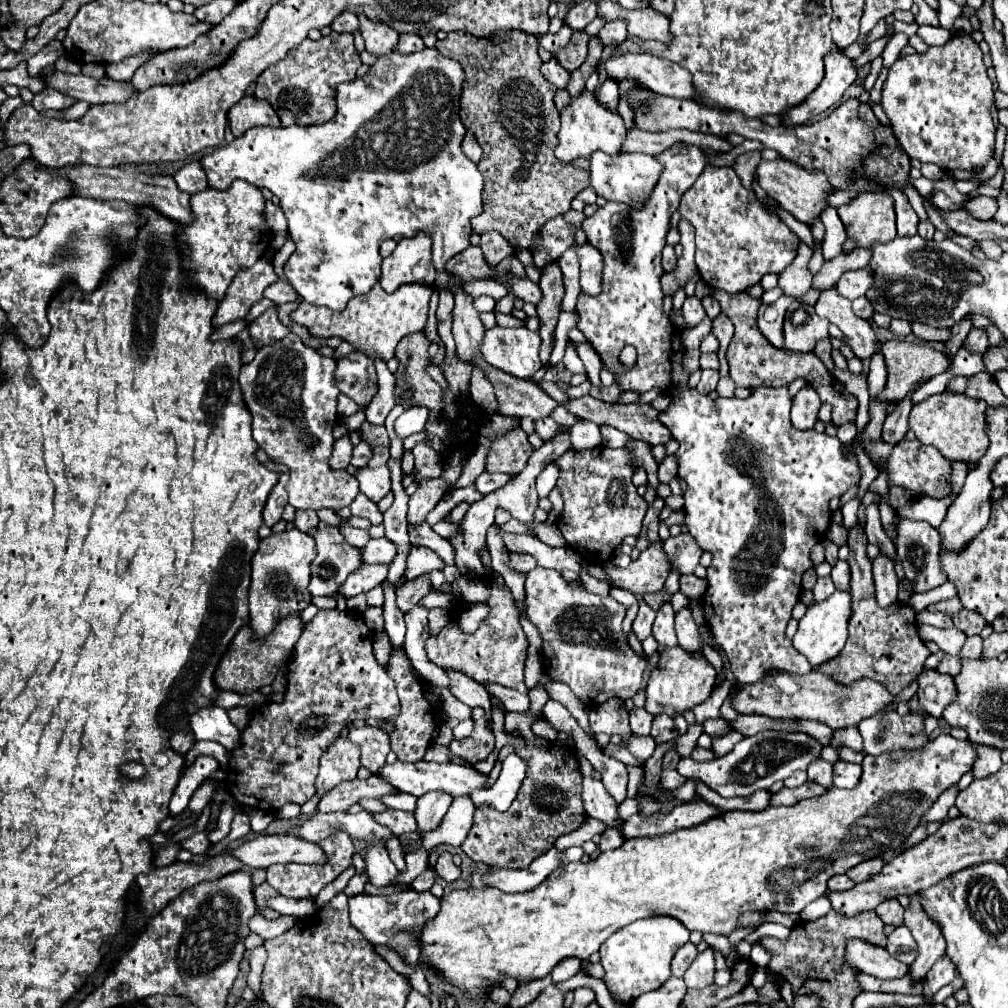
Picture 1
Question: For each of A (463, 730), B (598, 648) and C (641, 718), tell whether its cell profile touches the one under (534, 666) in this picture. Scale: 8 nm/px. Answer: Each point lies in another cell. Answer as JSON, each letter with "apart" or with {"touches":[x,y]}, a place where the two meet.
{"A":"apart","B":{"touches":[540,637]},"C":"apart"}

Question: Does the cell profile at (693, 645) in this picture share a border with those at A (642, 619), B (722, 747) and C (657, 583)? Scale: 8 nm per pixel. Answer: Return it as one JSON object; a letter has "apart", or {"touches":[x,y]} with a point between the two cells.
{"A":"apart","B":"apart","C":"apart"}

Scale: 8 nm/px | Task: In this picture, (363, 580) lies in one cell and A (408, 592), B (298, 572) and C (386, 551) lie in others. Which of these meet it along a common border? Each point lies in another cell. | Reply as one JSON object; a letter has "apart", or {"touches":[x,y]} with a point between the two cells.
{"A":"apart","B":"apart","C":{"touches":[375,563]}}

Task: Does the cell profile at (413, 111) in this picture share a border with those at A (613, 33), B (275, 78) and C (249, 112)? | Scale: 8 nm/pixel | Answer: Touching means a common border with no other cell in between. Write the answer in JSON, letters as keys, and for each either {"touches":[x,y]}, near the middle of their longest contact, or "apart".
{"A":"apart","B":{"touches":[331,117]},"C":{"touches":[257,126]}}

